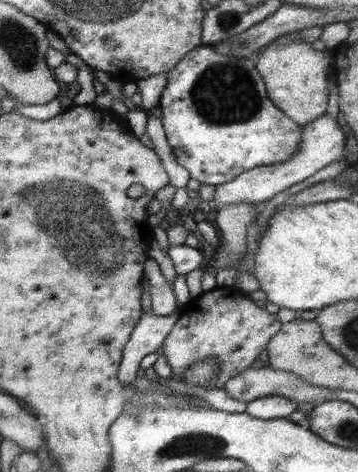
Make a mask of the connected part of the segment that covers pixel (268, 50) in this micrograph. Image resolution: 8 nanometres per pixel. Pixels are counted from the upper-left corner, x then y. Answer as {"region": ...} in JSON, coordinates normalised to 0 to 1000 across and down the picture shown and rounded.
{"region":[[[838,66],[782,74],[723,110],[712,127],[751,212],[827,263],[849,267],[913,235],[922,203],[916,165],[927,157],[933,121],[922,106],[891,108],[874,91],[838,85],[832,74]]]}

